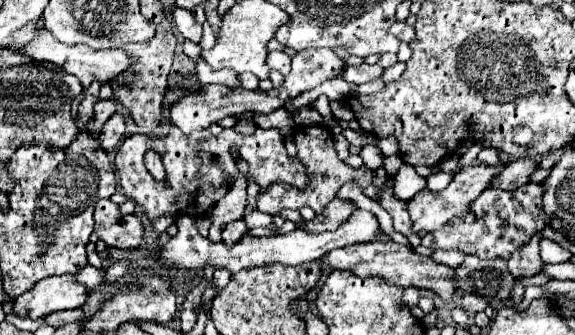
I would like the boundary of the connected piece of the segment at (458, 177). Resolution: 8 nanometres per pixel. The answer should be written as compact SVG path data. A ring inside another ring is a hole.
M468 165L468 167L462 167L450 181L450 185L438 193L430 193L430 191L420 191L416 193L414 199L408 201L408 211L410 211L410 217L412 217L412 223L414 223L414 231L434 231L434 229L440 229L442 225L446 225L446 221L454 219L454 217L462 217L462 213L468 213L470 211L470 205L476 201L476 197L488 189L494 181L494 177L502 171L504 167L502 165L496 165L496 167L490 167L490 165Z

